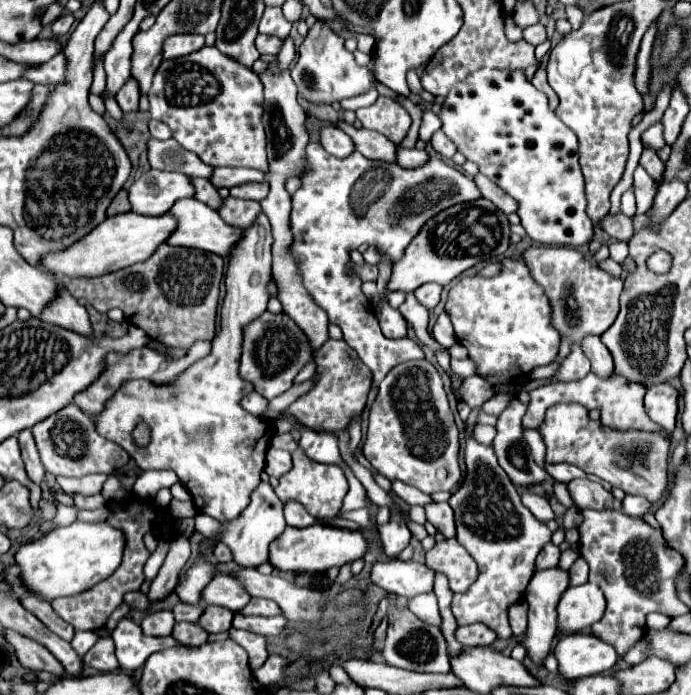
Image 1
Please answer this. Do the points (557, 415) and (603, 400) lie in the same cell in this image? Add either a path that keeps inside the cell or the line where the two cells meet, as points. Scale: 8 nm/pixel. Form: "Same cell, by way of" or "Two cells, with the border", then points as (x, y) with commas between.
Two cells, with the border (539, 431), (548, 408), (556, 404), (581, 404), (589, 411)

